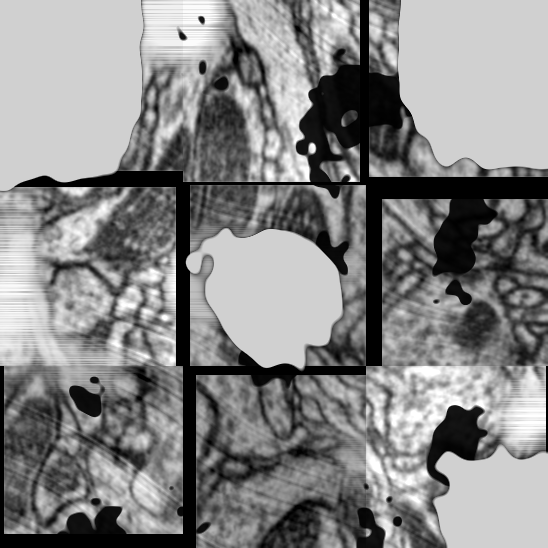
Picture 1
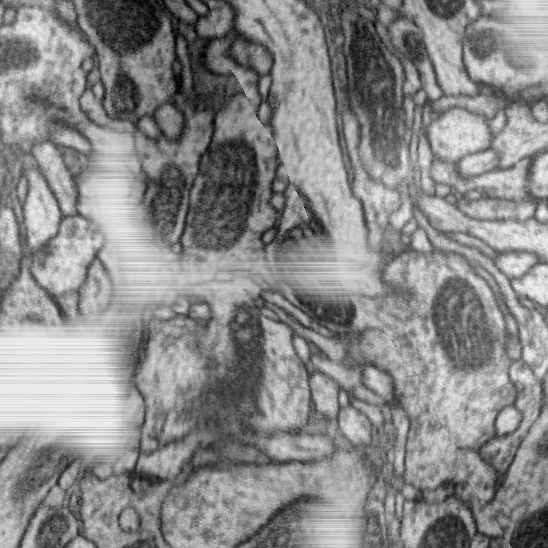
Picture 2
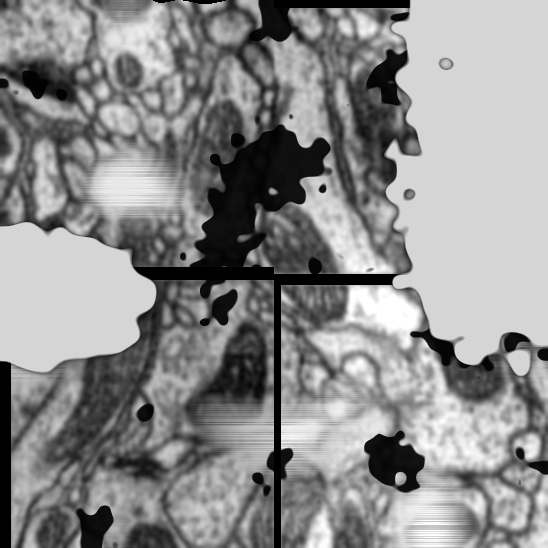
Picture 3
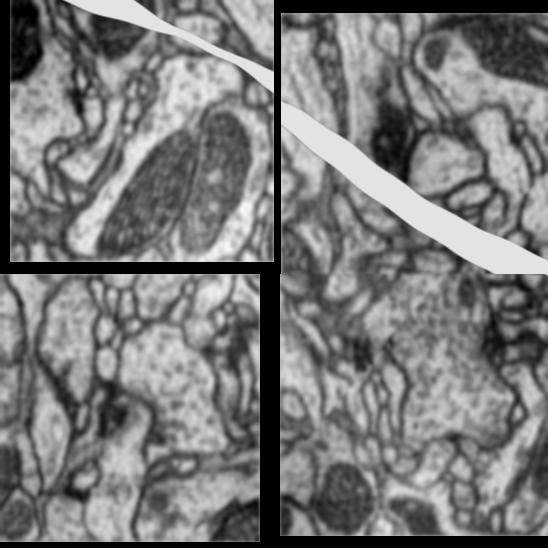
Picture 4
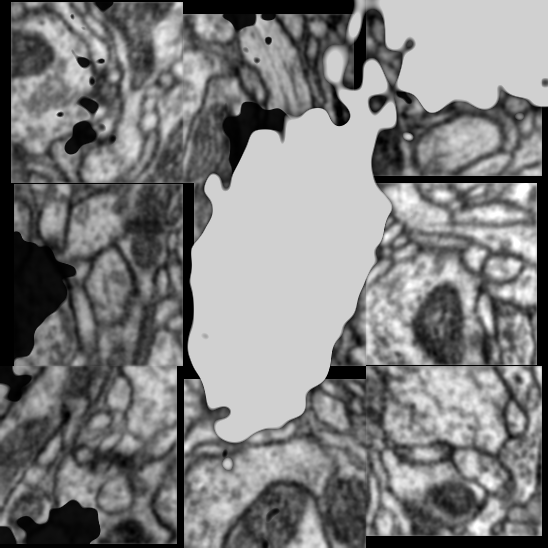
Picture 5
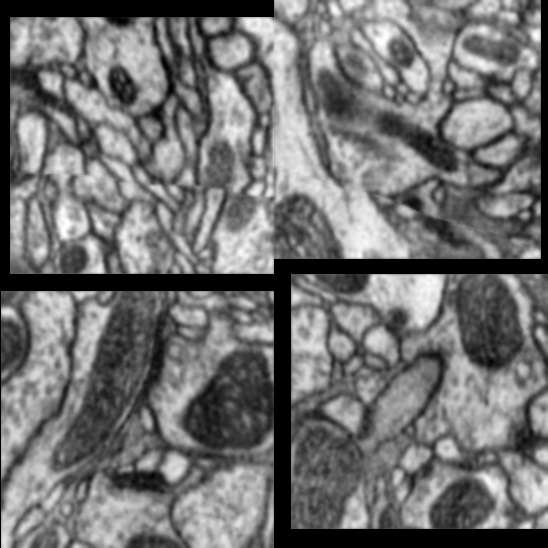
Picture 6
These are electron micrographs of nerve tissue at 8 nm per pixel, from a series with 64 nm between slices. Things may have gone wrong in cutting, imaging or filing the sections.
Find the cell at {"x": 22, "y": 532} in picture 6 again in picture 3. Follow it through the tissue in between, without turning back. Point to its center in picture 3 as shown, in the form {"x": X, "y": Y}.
{"x": 49, "y": 500}

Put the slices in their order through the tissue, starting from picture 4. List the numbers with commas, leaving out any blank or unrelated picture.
4, 1, 5, 2, 3, 6

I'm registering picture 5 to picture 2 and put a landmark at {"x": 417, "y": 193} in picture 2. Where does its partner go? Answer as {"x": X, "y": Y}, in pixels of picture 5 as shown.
{"x": 415, "y": 207}

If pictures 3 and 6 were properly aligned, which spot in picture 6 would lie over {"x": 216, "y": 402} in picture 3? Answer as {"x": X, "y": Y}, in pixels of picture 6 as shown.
{"x": 219, "y": 415}

